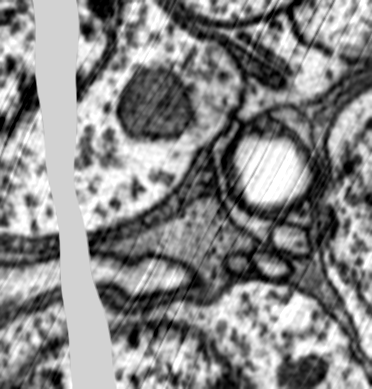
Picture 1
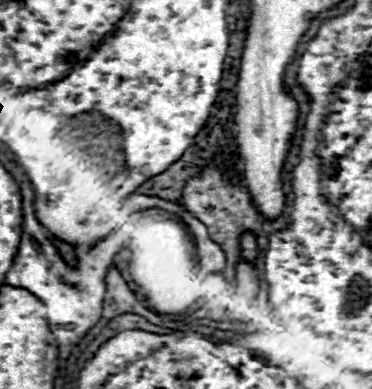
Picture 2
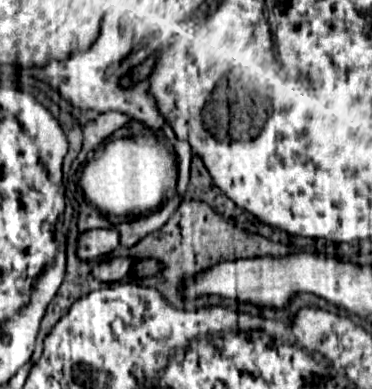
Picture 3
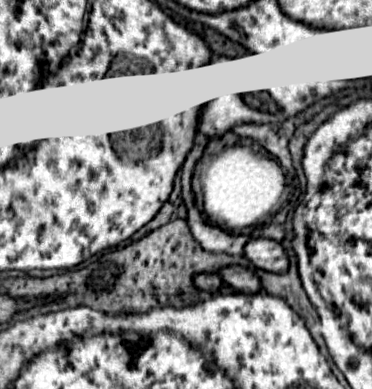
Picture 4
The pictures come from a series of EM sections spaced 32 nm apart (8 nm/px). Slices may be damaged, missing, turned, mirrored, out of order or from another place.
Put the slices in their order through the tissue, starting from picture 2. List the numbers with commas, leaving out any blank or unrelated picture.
2, 3, 1, 4

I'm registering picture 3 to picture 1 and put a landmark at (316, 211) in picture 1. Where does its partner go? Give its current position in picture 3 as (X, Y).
(76, 215)

